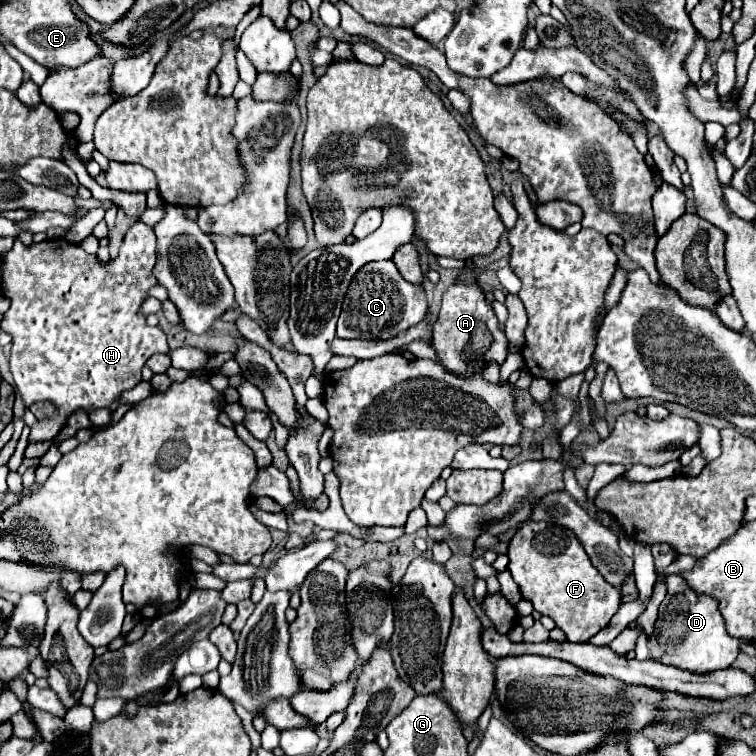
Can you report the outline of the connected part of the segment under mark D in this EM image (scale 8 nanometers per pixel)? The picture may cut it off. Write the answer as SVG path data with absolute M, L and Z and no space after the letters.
M679 574L665 576L667 594L659 606L659 618L655 622L655 634L649 638L651 656L663 664L671 664L691 672L713 672L729 668L737 654L737 638L731 638L723 626L723 618L717 610L717 600L709 594L695 594Z

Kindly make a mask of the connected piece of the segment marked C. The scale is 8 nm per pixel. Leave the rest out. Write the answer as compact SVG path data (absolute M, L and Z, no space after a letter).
M381 260L373 264L365 264L361 268L345 294L343 310L337 322L337 336L339 338L373 338L373 340L387 340L397 336L399 332L407 330L409 326L417 324L425 316L425 292L419 284L407 282L393 260Z

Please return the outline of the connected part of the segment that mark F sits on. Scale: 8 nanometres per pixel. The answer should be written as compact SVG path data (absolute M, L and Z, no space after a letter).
M525 522L509 542L509 572L519 584L525 600L531 600L539 614L555 620L569 642L587 642L603 630L617 608L621 606L621 592L605 582L595 570L583 544L569 528L553 522Z

